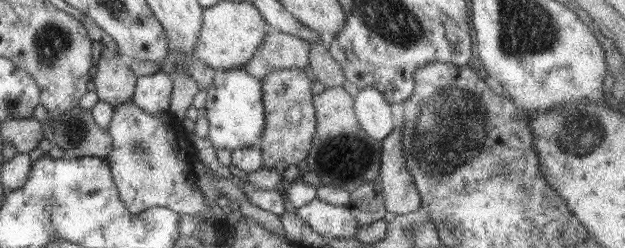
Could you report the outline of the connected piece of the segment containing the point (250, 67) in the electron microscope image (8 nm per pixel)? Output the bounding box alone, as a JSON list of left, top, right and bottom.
[242,32,309,82]

